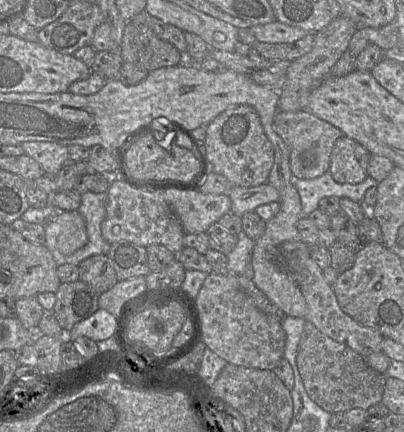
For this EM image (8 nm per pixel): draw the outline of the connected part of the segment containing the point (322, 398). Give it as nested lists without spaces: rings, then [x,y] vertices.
[[[305,321],[298,344],[296,364],[309,398],[329,413],[369,407],[380,403],[386,376],[373,370],[364,357],[344,343],[320,332],[310,321]]]

